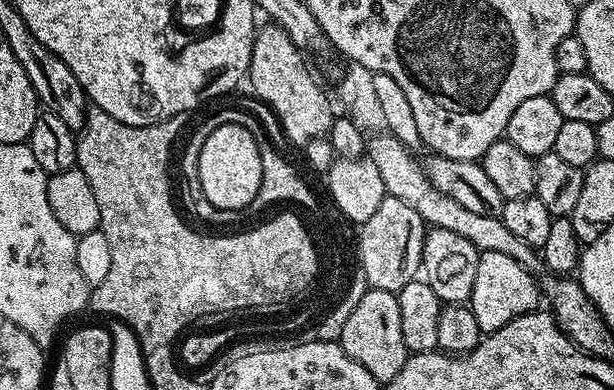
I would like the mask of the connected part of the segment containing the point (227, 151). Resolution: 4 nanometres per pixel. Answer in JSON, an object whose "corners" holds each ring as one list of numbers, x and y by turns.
{"corners":[[238,124,220,125,204,141,198,161,198,185,201,198,206,198,211,208,245,212,256,197,261,180,260,149,256,149,248,129]]}

